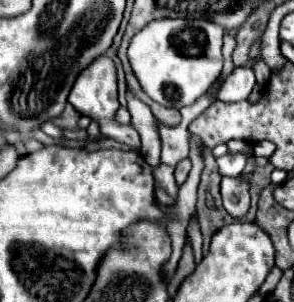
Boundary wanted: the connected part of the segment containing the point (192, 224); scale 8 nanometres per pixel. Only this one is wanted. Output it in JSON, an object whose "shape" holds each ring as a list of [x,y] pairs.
{"shape":[[[193,218],[190,219],[189,225],[187,227],[187,235],[189,236],[192,244],[195,263],[198,264],[203,259],[203,252],[202,252],[203,237],[200,231],[198,220]]]}

